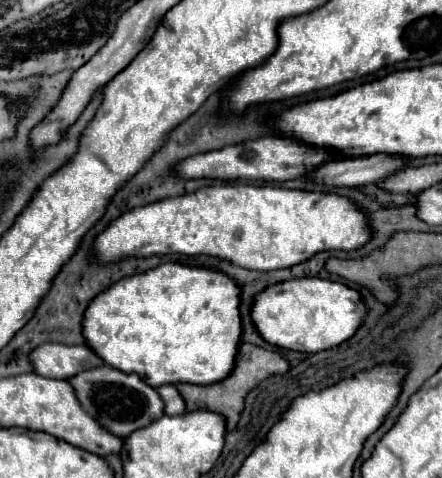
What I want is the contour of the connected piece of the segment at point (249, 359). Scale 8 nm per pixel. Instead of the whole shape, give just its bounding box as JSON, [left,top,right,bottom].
[176,343,290,431]

